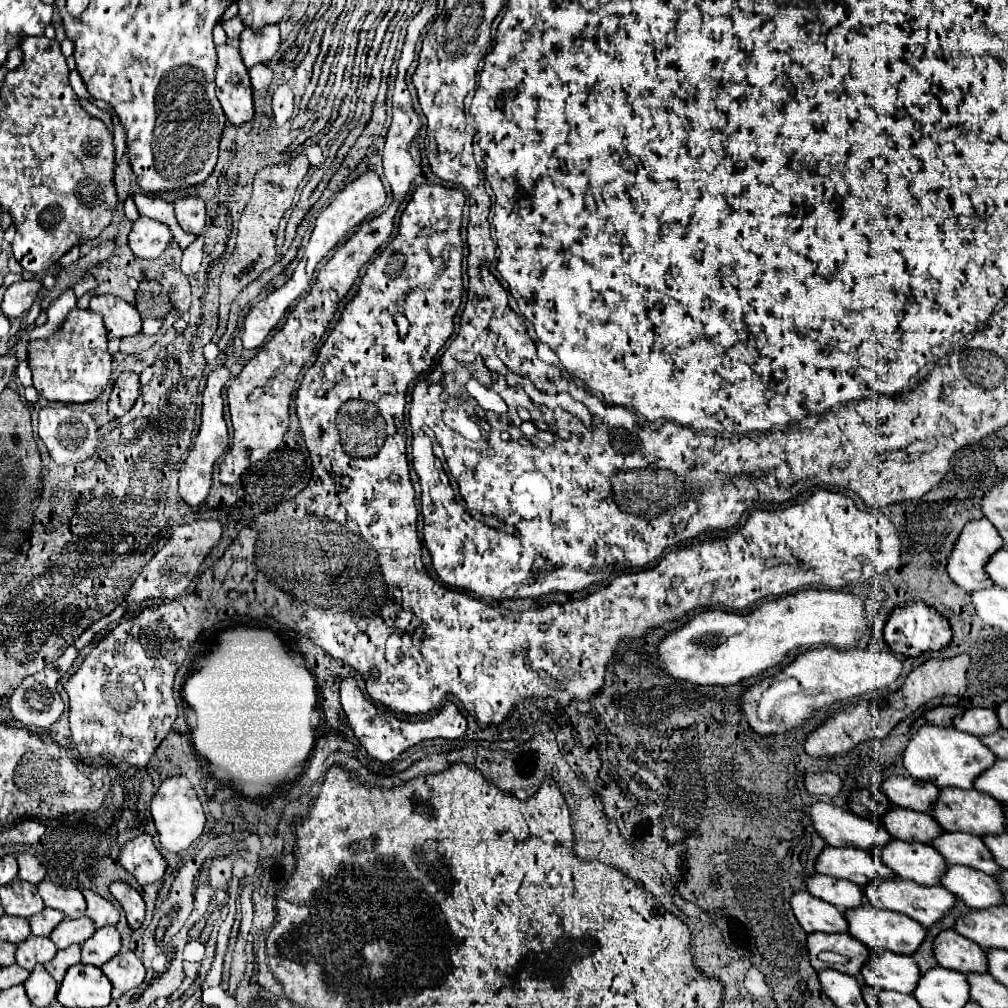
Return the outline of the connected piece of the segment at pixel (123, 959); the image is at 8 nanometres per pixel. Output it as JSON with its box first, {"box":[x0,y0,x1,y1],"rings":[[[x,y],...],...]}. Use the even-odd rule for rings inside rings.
{"box":[102,950,146,992],"rings":[[[130,950],[118,952],[114,958],[110,958],[102,966],[102,972],[110,978],[110,982],[114,986],[118,986],[120,992],[128,992],[128,990],[140,986],[146,976],[146,968],[144,968],[140,956],[136,956]]]}

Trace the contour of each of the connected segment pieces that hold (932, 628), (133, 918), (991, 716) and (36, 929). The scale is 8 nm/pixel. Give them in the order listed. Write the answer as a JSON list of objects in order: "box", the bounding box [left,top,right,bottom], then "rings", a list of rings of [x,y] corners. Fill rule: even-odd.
[{"box":[882,602,952,656],"rings":[[[908,602],[898,608],[894,608],[884,626],[882,626],[882,638],[888,644],[888,648],[902,656],[918,656],[924,650],[942,650],[952,642],[950,624],[944,616],[940,616],[934,608],[926,606],[924,602]]]},{"box":[110,882,144,930],"rings":[[[114,882],[114,884],[110,886],[110,892],[112,892],[112,896],[122,904],[130,928],[132,928],[132,930],[140,928],[142,922],[144,922],[144,900],[142,900],[140,892],[134,890],[134,888],[132,888],[130,884],[126,884],[126,882]]]},{"box":[952,708,1000,736],"rings":[[[992,708],[964,710],[962,714],[954,716],[952,724],[954,724],[956,730],[962,730],[962,732],[968,732],[968,734],[974,734],[974,736],[986,736],[986,734],[992,734],[1000,728],[998,716],[994,714]]]},{"box":[28,908,64,936],"rings":[[[44,908],[40,914],[34,914],[28,920],[30,920],[30,928],[32,928],[34,936],[48,936],[60,924],[62,918],[64,918],[62,912],[52,910],[52,908]]]}]

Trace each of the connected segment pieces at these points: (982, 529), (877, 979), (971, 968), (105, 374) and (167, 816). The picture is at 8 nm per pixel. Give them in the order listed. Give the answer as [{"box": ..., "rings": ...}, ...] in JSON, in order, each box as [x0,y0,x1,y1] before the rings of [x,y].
[{"box":[946,518,1002,592],"rings":[[[980,518],[980,520],[970,520],[956,544],[954,544],[954,550],[952,554],[948,556],[948,562],[946,562],[946,572],[948,576],[966,592],[976,592],[976,590],[984,590],[984,588],[990,588],[992,586],[992,580],[990,576],[986,574],[984,570],[984,564],[990,560],[990,556],[1002,548],[1002,538],[998,536],[998,530],[994,530],[994,526],[990,524],[990,520],[986,518]]]},{"box":[862,952,920,994],"rings":[[[872,952],[870,960],[862,966],[864,980],[874,988],[896,990],[910,994],[920,980],[920,970],[912,956],[896,952]]]},{"box":[934,930,986,972],"rings":[[[942,930],[934,938],[934,956],[942,968],[958,972],[986,972],[986,954],[978,944],[966,940],[954,930]]]},{"box":[28,308,112,402],"rings":[[[74,308],[60,330],[46,340],[30,340],[28,362],[34,376],[34,388],[48,402],[92,402],[96,400],[112,374],[112,356],[106,346],[106,328],[102,318],[90,310]]]},{"box":[150,776,206,852],"rings":[[[184,776],[166,778],[160,784],[158,792],[154,794],[150,810],[152,810],[152,818],[154,818],[154,824],[156,824],[156,830],[160,834],[160,844],[166,850],[170,850],[170,852],[186,850],[204,832],[206,816],[204,816],[202,804],[200,804],[200,800],[196,796],[196,790],[192,788],[192,784]]]}]

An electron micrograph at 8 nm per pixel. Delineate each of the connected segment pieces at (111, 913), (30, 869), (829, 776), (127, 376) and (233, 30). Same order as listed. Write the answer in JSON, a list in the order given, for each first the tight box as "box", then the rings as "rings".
[{"box":[82,890,118,928],"rings":[[[84,890],[82,892],[86,902],[88,902],[88,908],[86,908],[86,916],[94,920],[96,928],[102,928],[102,926],[108,926],[108,924],[116,924],[118,922],[118,910],[112,902],[108,902],[106,898],[102,898],[100,894],[92,892],[92,890]]]},{"box":[16,852,46,884],"rings":[[[20,852],[16,858],[18,858],[18,878],[20,880],[26,880],[30,884],[42,882],[46,868],[38,862],[36,856],[32,856],[28,852]]]},{"box":[804,770,842,798],"rings":[[[820,770],[820,772],[808,774],[804,778],[804,786],[814,796],[830,796],[830,798],[834,798],[842,788],[842,780],[836,774],[828,772],[828,770]]]},{"box":[108,372,140,416],"rings":[[[122,372],[112,386],[112,394],[108,400],[108,412],[112,416],[124,416],[134,406],[138,398],[138,390],[140,390],[138,374]]]},{"box":[222,16,244,38],"rings":[[[236,16],[236,18],[228,20],[228,22],[222,22],[222,28],[224,28],[224,32],[226,32],[228,38],[240,38],[240,34],[242,34],[242,30],[244,30],[244,24],[242,24],[242,20]]]}]

